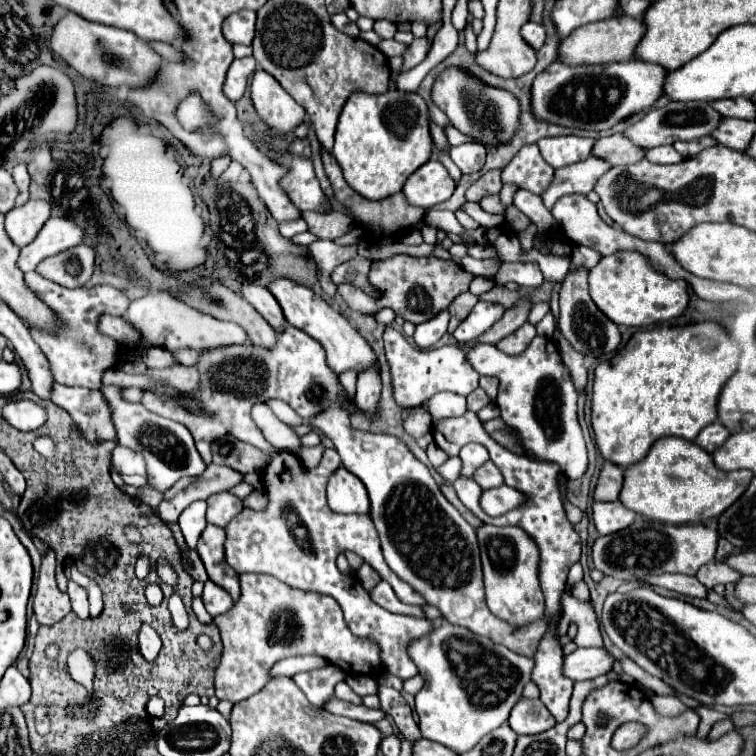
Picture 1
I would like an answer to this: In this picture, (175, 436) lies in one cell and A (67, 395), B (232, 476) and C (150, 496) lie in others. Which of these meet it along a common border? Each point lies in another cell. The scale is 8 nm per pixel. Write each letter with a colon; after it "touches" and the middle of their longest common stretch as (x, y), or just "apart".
A: touches (111, 413)
B: touches (186, 477)
C: touches (154, 488)

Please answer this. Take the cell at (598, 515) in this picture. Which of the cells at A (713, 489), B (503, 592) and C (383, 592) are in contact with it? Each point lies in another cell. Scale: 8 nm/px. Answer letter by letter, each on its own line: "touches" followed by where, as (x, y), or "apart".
A: touches (627, 507)
B: apart
C: apart

